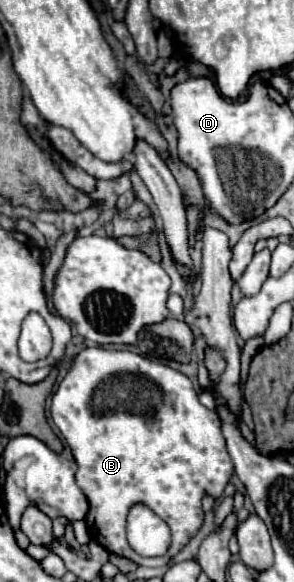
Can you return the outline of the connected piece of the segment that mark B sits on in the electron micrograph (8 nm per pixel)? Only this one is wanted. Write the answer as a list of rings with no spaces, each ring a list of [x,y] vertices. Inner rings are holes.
[[[84,348],[76,356],[72,368],[68,370],[56,394],[52,396],[50,416],[62,432],[62,436],[66,438],[68,446],[72,448],[74,460],[78,464],[76,484],[86,494],[90,504],[88,514],[84,518],[90,538],[104,546],[108,552],[134,560],[140,566],[168,564],[170,558],[176,556],[180,548],[202,526],[202,496],[210,494],[212,498],[218,498],[234,472],[234,464],[226,450],[226,440],[222,438],[220,418],[216,412],[204,408],[198,402],[198,394],[188,376],[164,364],[150,362],[148,358],[142,358],[134,352]],[[138,502],[144,502],[170,526],[170,554],[160,558],[142,558],[128,546],[126,516],[128,510]]]

